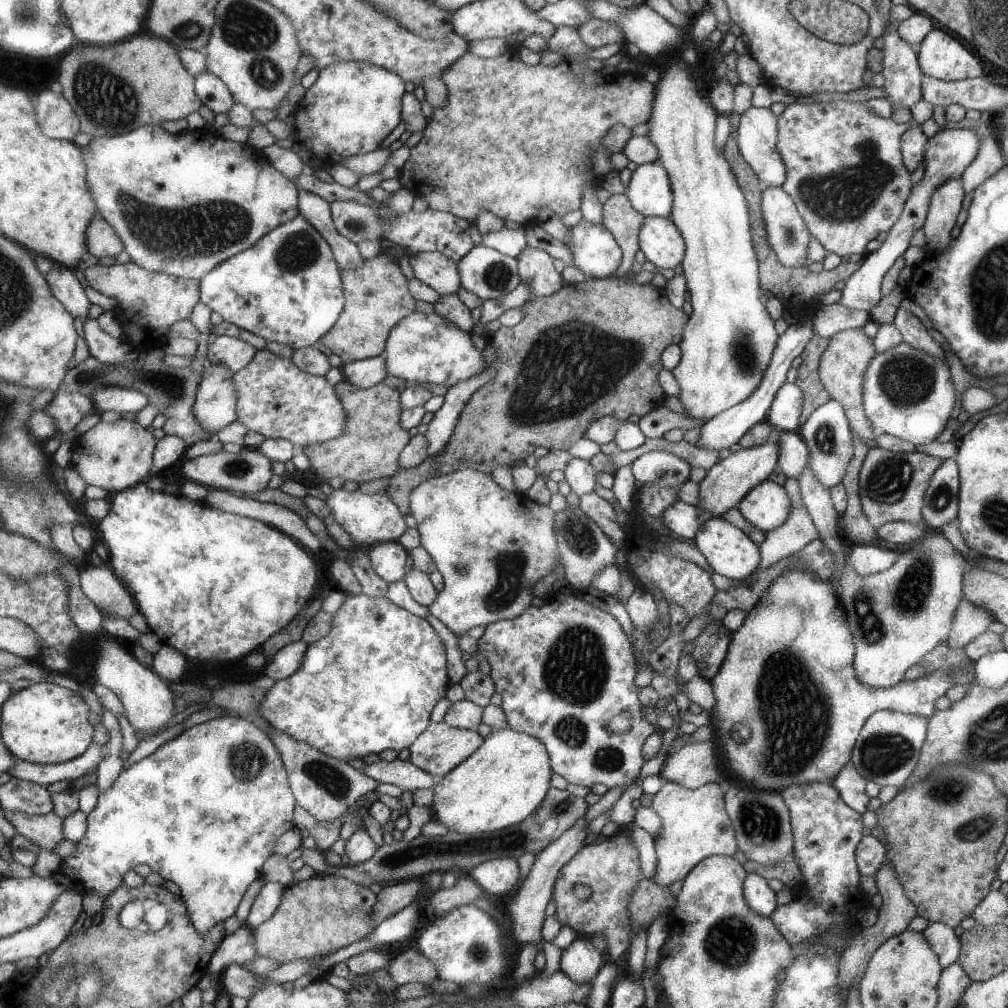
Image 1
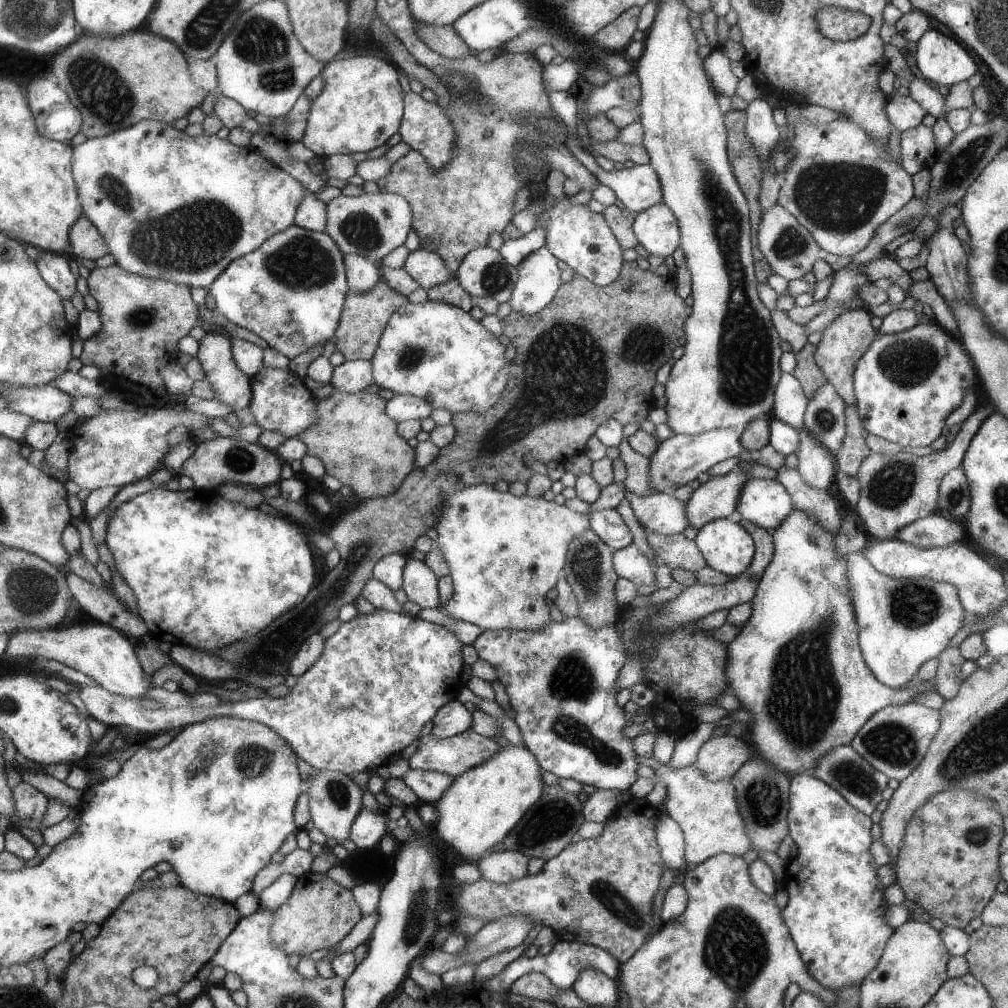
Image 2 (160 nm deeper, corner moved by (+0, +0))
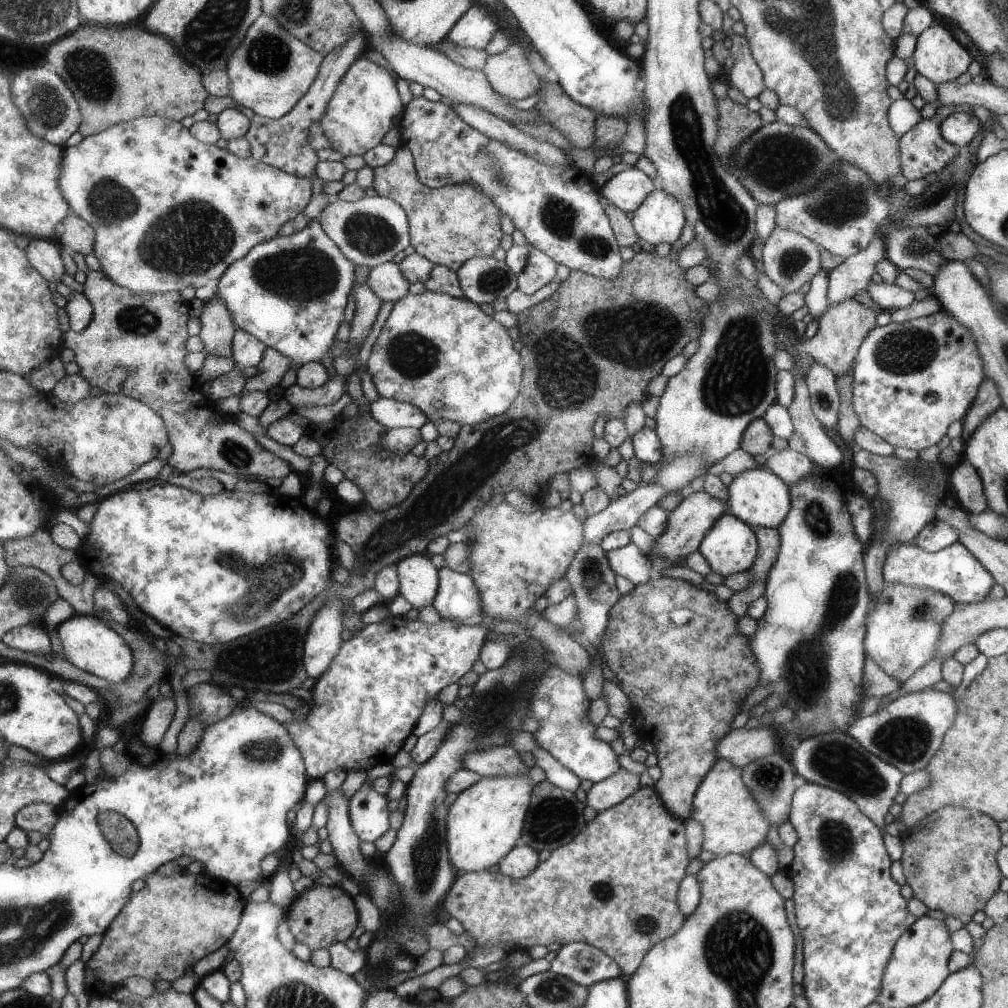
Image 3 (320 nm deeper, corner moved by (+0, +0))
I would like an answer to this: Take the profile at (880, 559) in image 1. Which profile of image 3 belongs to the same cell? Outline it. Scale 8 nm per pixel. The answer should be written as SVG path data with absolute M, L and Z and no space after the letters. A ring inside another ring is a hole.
M955 540L949 546L938 550L936 553L928 553L921 550L917 545L909 543L902 544L894 551L890 551L885 557L884 566L882 567L883 581L899 585L915 585L925 589L933 589L944 595L948 595L958 604L966 605L967 603L977 603L983 600L989 588L994 584L993 577L983 568L983 565L967 550L959 541Z

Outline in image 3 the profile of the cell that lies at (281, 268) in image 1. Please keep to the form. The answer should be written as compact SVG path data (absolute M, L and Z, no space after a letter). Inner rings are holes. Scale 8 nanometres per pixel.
M316 216L303 230L288 237L277 235L252 248L249 254L229 266L215 286L232 312L237 327L254 334L268 347L293 359L292 370L282 380L286 390L297 384L298 370L311 361L323 363L335 376L331 351L355 286L355 270L355 263L343 254L341 247L328 235L320 218Z

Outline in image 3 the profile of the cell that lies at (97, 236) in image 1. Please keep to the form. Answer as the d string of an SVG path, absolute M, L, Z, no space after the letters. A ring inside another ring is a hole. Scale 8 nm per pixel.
M71 212L61 222L59 243L65 244L82 255L94 252L96 230L84 218Z

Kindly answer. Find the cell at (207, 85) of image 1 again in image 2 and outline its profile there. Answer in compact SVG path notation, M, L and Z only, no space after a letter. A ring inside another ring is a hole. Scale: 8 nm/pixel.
M216 93L215 96L216 116L223 126L231 130L243 127L253 135L260 133L260 125L253 118L249 118L249 112L243 105L223 94Z

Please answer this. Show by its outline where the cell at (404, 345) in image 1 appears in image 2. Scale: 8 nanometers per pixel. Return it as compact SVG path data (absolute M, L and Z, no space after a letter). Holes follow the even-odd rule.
M430 298L422 304L409 301L390 318L371 360L374 382L379 388L393 392L394 396L413 395L426 400L433 408L445 408L453 417L459 413L485 413L504 396L503 390L512 374L512 364L505 352L507 348L498 336L461 307Z

